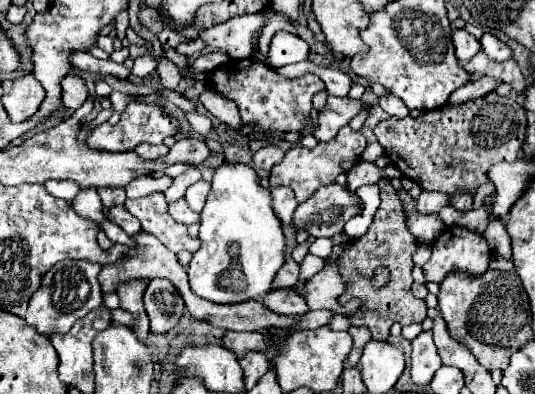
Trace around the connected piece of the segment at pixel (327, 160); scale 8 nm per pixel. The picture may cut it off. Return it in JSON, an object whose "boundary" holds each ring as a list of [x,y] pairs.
{"boundary":[[[349,125],[341,127],[341,131],[331,141],[317,143],[313,149],[305,149],[301,145],[295,145],[271,169],[271,175],[269,175],[271,187],[275,187],[275,185],[287,185],[287,187],[291,187],[295,191],[297,201],[305,203],[319,187],[329,185],[329,183],[333,183],[337,179],[337,175],[347,173],[359,161],[365,145],[367,145],[365,135],[361,131],[353,131]]]}

